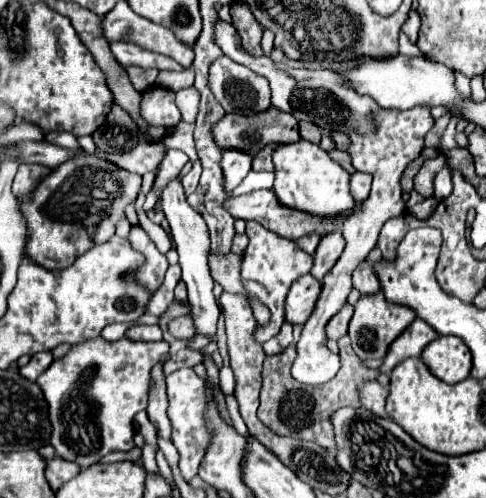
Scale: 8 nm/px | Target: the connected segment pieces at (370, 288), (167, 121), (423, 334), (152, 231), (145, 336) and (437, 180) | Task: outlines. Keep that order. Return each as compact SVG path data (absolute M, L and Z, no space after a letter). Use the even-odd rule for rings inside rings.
M361 262L355 268L355 272L353 272L353 286L359 290L361 296L369 296L369 294L377 294L379 292L377 276L373 276L373 270L369 268L369 264Z
M157 86L149 88L141 100L141 116L151 126L163 126L163 128L177 126L181 114L179 108L175 106L175 92Z
M413 320L413 324L393 342L393 348L389 348L389 356L385 356L383 366L379 368L381 372L391 372L401 360L411 358L411 356L421 356L423 348L433 342L437 336L437 332L433 332L433 328L429 328L429 324L421 322L421 320Z
M141 209L137 211L139 224L147 232L149 238L157 245L158 250L166 254L172 248L172 240L169 234L147 217L146 212Z
M133 324L133 326L125 332L125 338L129 338L129 340L161 340L161 328L159 328L159 326Z
M443 168L435 174L433 178L433 184L435 184L435 198L437 200L443 200L451 194L453 190L453 180L451 180L451 170L449 168Z

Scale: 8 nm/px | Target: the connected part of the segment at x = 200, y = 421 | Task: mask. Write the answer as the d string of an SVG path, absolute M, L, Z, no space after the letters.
M181 368L167 376L167 392L169 392L169 408L167 416L173 426L173 444L179 452L179 472L185 482L189 482L193 476L197 476L199 464L209 448L211 430L205 422L205 410L207 410L207 392L205 382L193 372L193 368Z

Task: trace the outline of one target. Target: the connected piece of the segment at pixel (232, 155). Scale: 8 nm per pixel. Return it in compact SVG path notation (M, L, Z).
M223 152L221 170L225 192L233 192L251 170L251 156L245 156L245 152Z

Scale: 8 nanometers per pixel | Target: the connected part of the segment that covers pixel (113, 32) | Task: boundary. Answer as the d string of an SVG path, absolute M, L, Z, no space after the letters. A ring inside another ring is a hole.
M121 2L117 4L111 12L105 14L103 18L103 30L105 30L105 38L107 40L125 40L125 42L133 42L145 50L151 50L151 52L159 52L159 54L165 54L169 58L173 58L175 62L179 62L183 68L191 68L193 64L193 46L181 42L169 28L161 26L161 24L155 24L139 14L135 14L127 2Z

